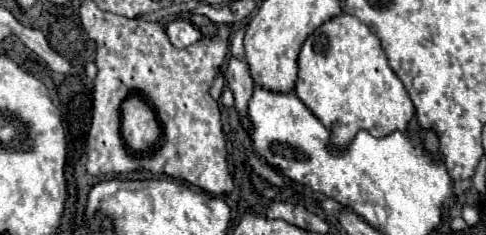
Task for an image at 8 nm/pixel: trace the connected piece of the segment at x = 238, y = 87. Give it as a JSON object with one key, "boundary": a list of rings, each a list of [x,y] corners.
{"boundary":[[[237,56],[229,58],[227,70],[225,70],[225,80],[235,94],[235,108],[239,110],[243,126],[249,126],[249,120],[245,116],[245,108],[247,108],[247,102],[249,102],[249,96],[251,96],[253,84],[255,84],[251,78],[251,72],[249,72],[249,64]]]}

